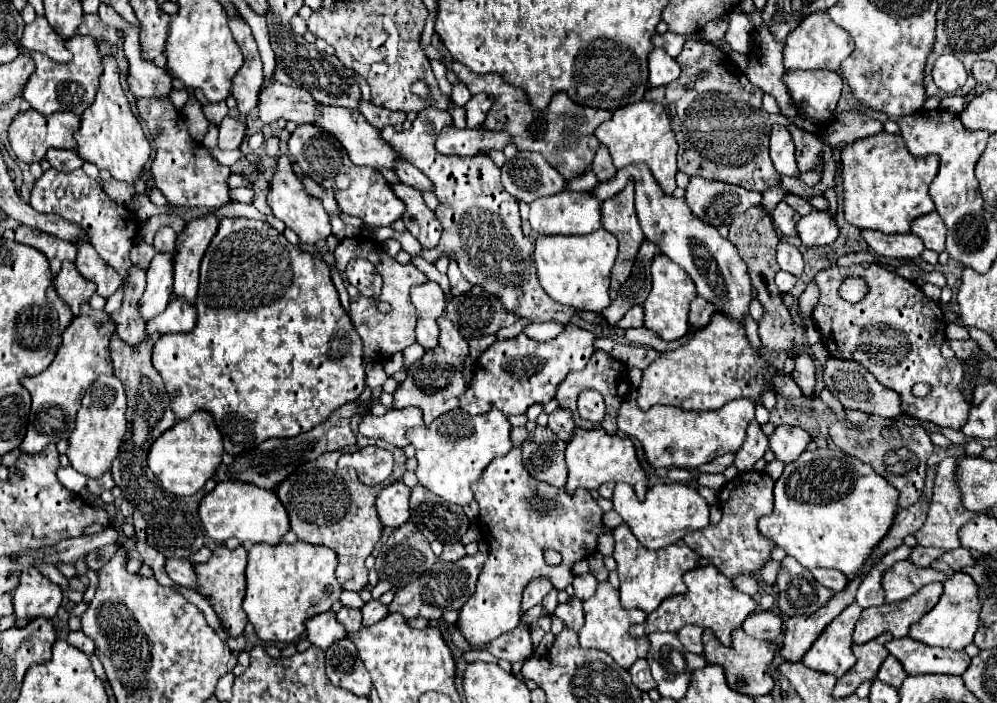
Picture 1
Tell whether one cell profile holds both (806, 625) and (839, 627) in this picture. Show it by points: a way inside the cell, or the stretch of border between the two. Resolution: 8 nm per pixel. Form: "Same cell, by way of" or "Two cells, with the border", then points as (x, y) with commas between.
Two cells, with the border (801, 661), (804, 654), (810, 649), (810, 646), (820, 637), (820, 634), (823, 634), (824, 628), (846, 606), (855, 601)

